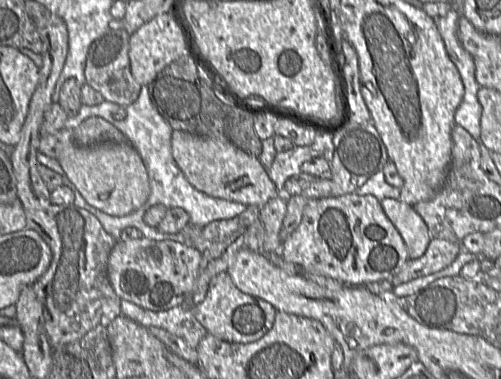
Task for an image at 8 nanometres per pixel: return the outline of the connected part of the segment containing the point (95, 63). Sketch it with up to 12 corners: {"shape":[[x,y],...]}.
{"shape":[[109,28],[89,47],[85,83],[127,107],[141,85],[130,34]]}

